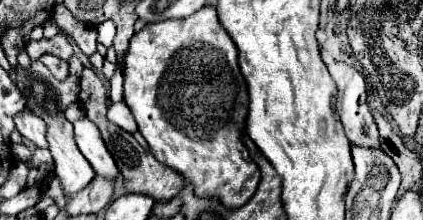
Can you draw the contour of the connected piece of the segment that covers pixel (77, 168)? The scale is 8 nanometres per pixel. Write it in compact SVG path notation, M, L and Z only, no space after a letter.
M32 61L28 69L16 73L16 87L24 93L26 97L26 107L30 111L34 111L38 117L44 119L46 123L46 139L48 139L48 149L54 157L54 173L60 179L62 191L66 195L76 193L80 189L84 189L92 179L94 179L94 169L92 165L86 161L86 157L82 157L80 149L76 147L74 141L74 131L72 131L72 123L64 117L64 111L68 109L70 103L78 101L78 77L68 75L64 81L58 81L40 61Z

